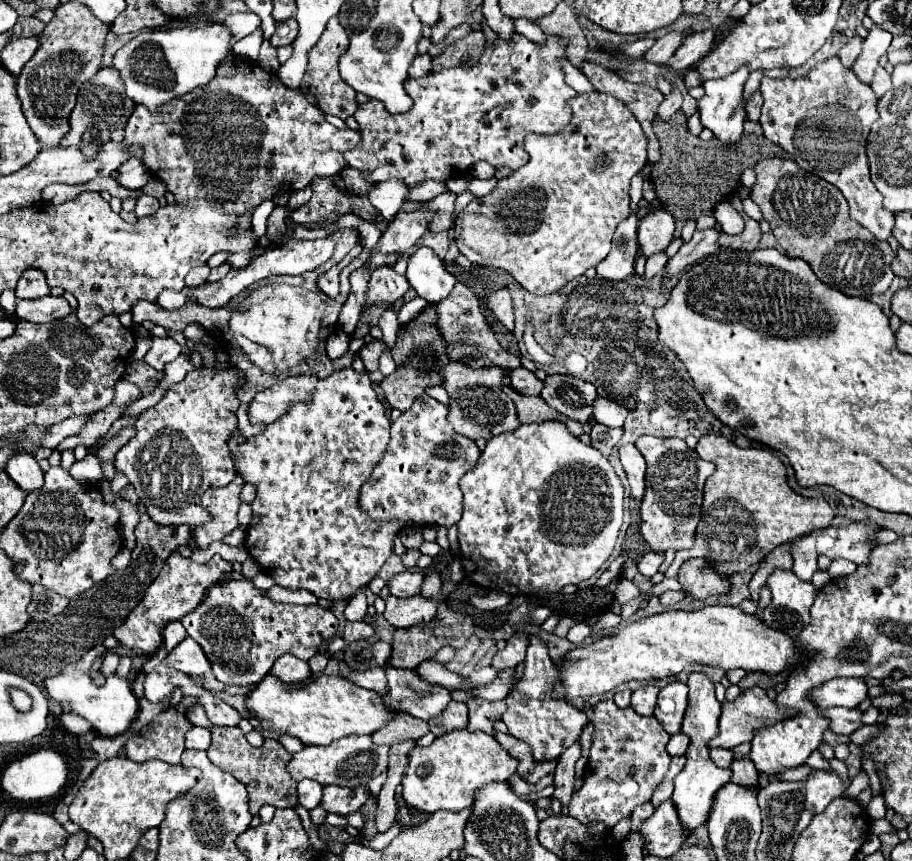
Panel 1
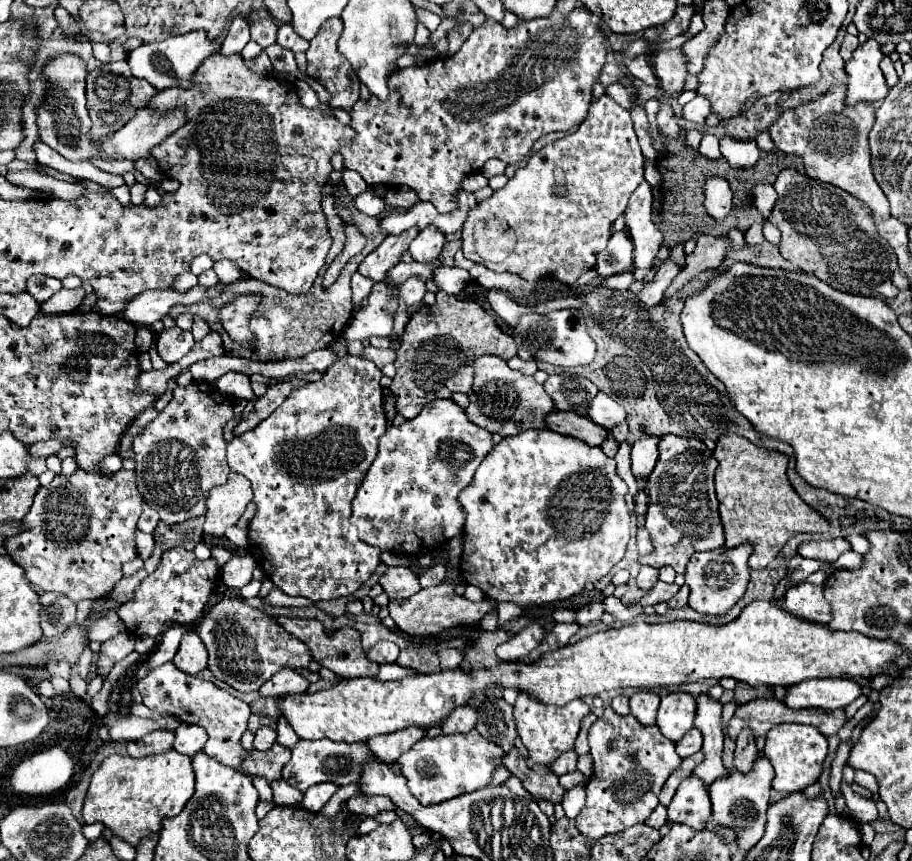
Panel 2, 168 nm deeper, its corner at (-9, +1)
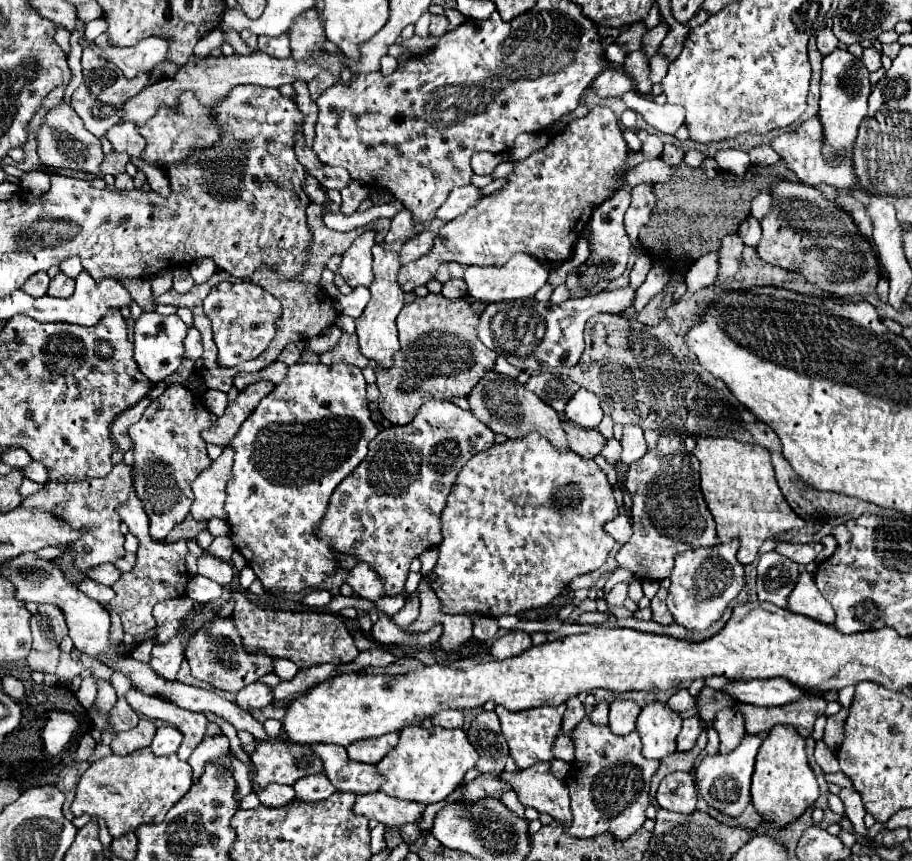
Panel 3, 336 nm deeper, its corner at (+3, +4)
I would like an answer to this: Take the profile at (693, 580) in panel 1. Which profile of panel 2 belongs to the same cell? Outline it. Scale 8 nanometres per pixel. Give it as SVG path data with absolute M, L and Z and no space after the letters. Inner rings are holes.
M741 545L735 549L715 549L707 553L695 553L685 569L685 583L691 589L689 605L699 613L711 613L721 615L729 611L747 591L749 583L749 567L747 559L751 555L751 545Z

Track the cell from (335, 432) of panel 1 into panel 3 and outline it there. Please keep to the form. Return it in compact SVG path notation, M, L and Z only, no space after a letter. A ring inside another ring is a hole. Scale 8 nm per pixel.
M321 362L293 364L289 366L285 380L259 402L229 444L235 450L235 464L227 482L225 502L227 524L231 530L229 538L267 590L303 592L321 584L337 570L333 558L335 552L325 540L315 536L315 530L333 490L367 456L367 446L379 432L369 416L365 386L365 378L357 366L325 366Z

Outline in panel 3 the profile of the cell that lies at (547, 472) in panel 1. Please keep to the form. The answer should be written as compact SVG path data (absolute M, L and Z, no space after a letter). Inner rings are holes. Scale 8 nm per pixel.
M533 432L523 440L507 440L505 444L495 444L489 450L475 454L461 468L461 472L457 476L457 482L451 488L451 494L447 496L447 506L441 512L443 540L439 544L439 558L437 558L437 564L433 568L435 576L433 576L433 582L431 582L431 588L433 588L433 592L437 594L437 598L441 602L441 612L443 614L465 614L465 612L469 612L469 614L481 614L481 616L487 616L487 618L499 618L499 616L505 616L505 614L519 614L523 610L547 606L555 596L561 594L561 590L575 576L589 574L593 570L599 570L605 564L615 540L605 532L603 526L609 520L615 520L617 514L619 514L617 504L615 504L613 490L611 490L611 486L607 482L605 472L593 460L579 458L571 450L553 448L541 434Z

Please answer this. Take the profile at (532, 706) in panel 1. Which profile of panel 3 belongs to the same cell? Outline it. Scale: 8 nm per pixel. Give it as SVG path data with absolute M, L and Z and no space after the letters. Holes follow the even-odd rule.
M565 704L547 706L547 708L529 708L523 712L509 712L503 706L497 706L495 712L501 718L501 730L509 744L509 756L515 760L519 770L525 770L537 762L553 760L553 742L555 742L557 732L561 730L561 718L565 712Z

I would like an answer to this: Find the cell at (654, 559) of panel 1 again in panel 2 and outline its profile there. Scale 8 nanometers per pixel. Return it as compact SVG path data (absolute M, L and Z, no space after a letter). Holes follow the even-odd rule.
M643 565L637 575L637 585L641 589L651 589L657 581L659 581L659 569L655 569L651 565Z

